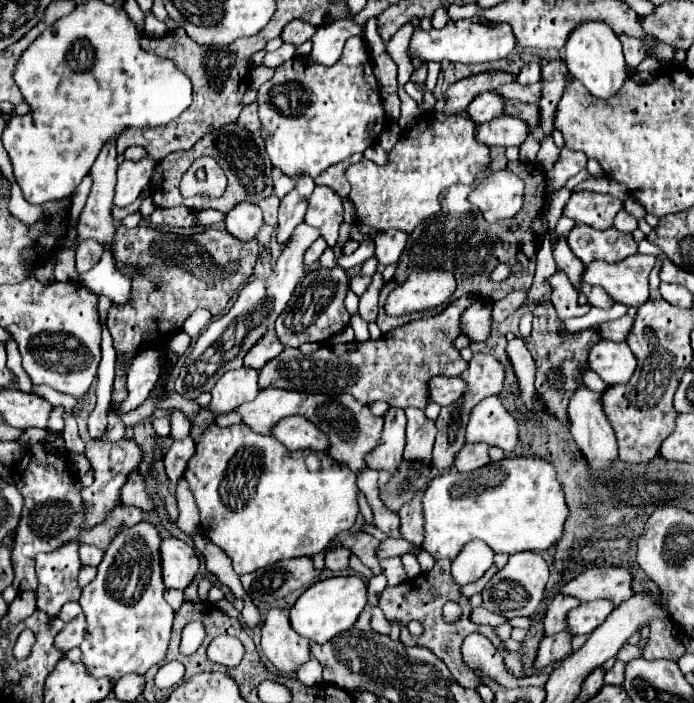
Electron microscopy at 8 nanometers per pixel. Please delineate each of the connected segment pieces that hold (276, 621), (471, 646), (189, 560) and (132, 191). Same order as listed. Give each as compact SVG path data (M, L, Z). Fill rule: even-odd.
M269 609L261 633L261 649L281 675L295 675L311 659L311 641L293 633L287 611Z
M469 633L463 641L461 651L463 651L465 663L471 669L485 671L489 677L493 677L503 687L527 687L527 685L545 687L545 683L549 679L549 675L545 671L541 671L537 675L531 675L531 677L513 677L507 671L507 667L503 665L503 657L499 655L499 651L481 633Z
M167 537L161 541L161 571L169 589L185 589L199 569L199 557L185 541Z
M145 155L139 161L125 159L117 169L117 187L115 187L115 205L131 205L139 193L149 185L155 173L153 157Z

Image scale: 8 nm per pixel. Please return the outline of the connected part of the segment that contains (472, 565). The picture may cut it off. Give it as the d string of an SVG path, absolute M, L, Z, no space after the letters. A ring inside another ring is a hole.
M469 541L451 561L451 575L459 585L477 581L493 565L493 549L483 541Z

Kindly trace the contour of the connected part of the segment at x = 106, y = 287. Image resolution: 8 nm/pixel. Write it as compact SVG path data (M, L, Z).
M105 245L103 257L99 263L90 271L82 273L78 283L89 287L97 295L107 295L113 303L127 303L129 293L131 293L131 283L127 277L123 277L115 267L113 267L113 255L109 247Z

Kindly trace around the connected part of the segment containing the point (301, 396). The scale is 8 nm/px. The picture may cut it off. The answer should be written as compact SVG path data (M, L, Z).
M269 387L269 389L261 389L259 395L251 403L239 405L235 409L235 413L241 415L241 421L249 429L253 429L255 433L261 433L261 435L271 435L273 425L277 425L277 421L281 421L289 415L303 415L309 421L313 421L317 427L321 427L323 433L329 435L331 447L327 453L337 463L345 463L355 473L365 469L363 457L377 445L377 441L381 437L381 429L383 429L383 417L375 417L367 405L359 403L349 393L331 397L331 395L309 395L309 393Z

